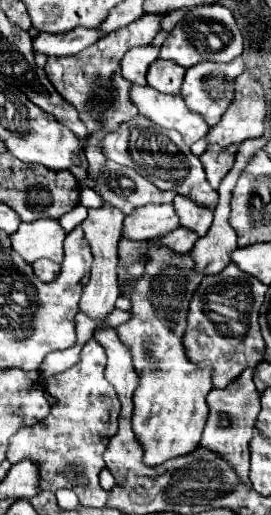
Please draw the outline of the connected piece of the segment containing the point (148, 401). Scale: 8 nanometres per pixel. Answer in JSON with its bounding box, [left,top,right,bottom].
[118,239,212,467]

